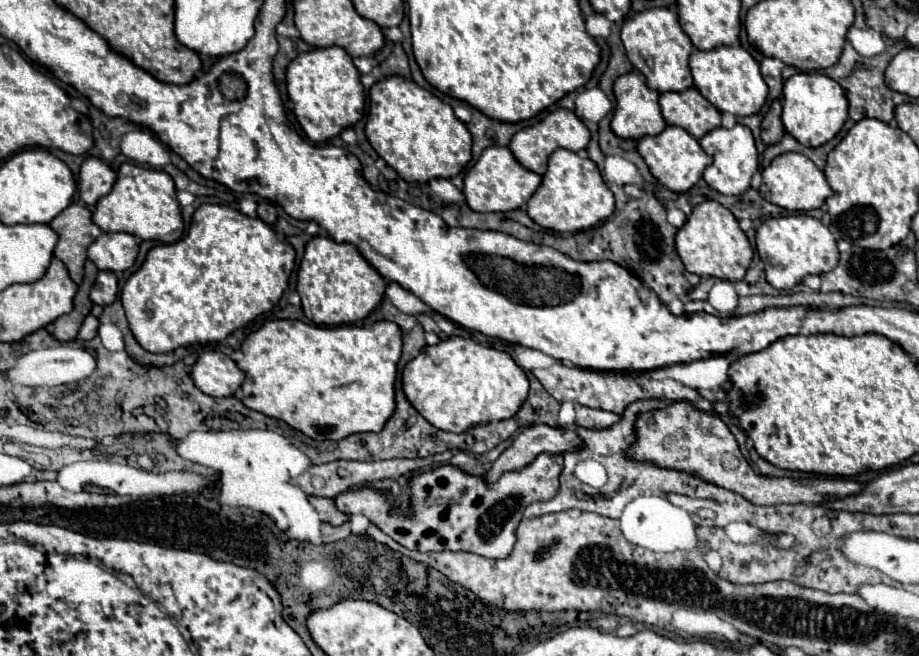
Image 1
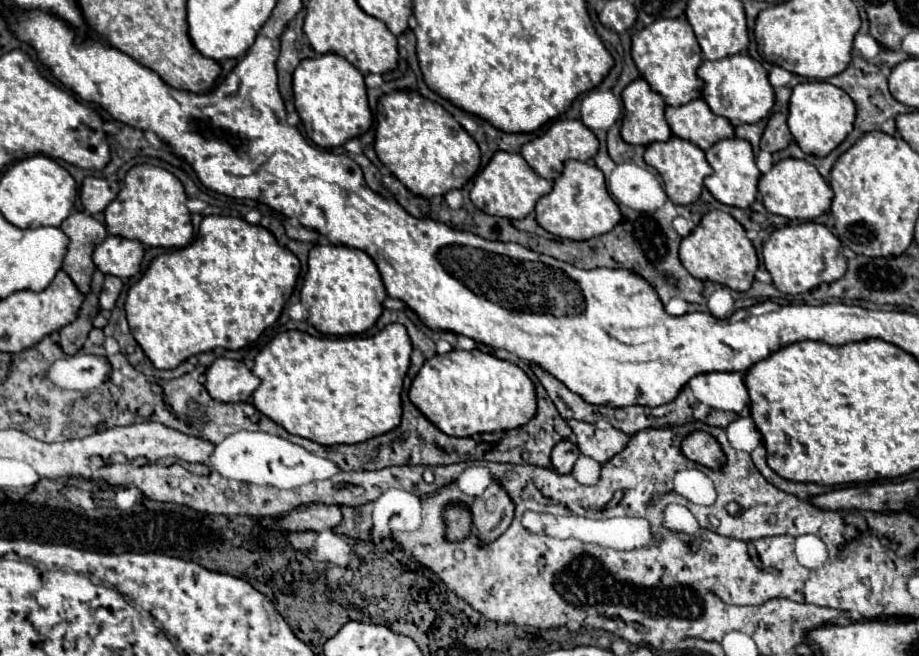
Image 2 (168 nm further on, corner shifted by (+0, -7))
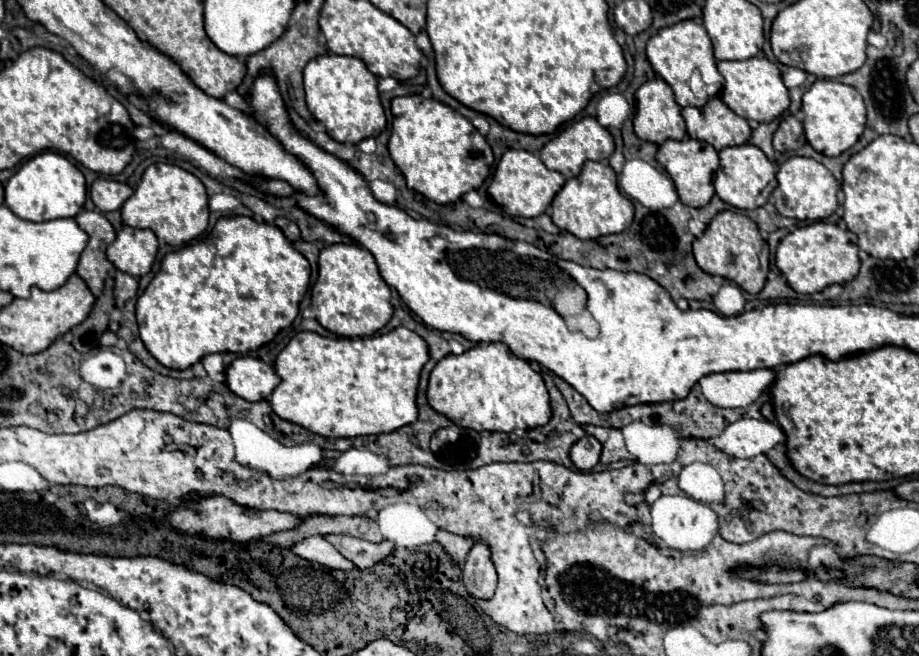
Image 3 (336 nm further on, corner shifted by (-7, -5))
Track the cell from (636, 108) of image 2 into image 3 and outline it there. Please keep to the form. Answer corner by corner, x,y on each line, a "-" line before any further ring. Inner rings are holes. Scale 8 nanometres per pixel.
654,78
636,90
634,132
638,138
654,144
686,138
680,106
674,100
672,88
662,78

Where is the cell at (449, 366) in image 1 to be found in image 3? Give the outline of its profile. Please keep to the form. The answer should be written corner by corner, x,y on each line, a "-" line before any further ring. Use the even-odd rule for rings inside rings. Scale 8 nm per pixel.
476,344
460,356
448,354
444,360
436,364
430,372
430,382
426,390
428,404
448,420
452,420
458,428
470,428
476,432
512,432
516,428
536,428
544,426
550,420
550,402
544,380
538,372
530,368
530,364
516,354
506,344

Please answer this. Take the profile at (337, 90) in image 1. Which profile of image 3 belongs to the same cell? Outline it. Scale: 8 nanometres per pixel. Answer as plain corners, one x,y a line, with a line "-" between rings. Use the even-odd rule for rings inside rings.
324,54
310,60
304,68
304,90
308,110
326,126
332,140
356,144
364,138
378,136
386,128
384,108
378,98
378,78
360,58

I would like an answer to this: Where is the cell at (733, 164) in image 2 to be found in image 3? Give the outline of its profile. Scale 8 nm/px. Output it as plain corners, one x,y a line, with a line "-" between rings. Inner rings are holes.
742,144
722,148
718,156
720,156
720,168
714,176
714,188
720,200
740,210
752,210
764,206
768,202
768,196
776,188
776,172
772,162
764,156
764,152
752,144

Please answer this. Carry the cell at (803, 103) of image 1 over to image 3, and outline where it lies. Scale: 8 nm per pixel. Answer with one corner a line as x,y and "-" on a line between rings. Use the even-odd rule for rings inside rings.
816,80
802,96
804,134
808,144
826,156
840,156
844,150
856,144
866,124
866,106
862,96
852,88
836,80

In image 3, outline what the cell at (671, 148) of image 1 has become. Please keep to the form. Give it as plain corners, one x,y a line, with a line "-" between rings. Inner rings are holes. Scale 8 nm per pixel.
688,136
684,140
666,140
658,148
656,160
666,168
666,172
674,180
682,204
700,208
710,202
710,198
714,196
712,180
714,180
714,172
718,168
718,152
712,148
712,144
700,142
700,140
694,140

